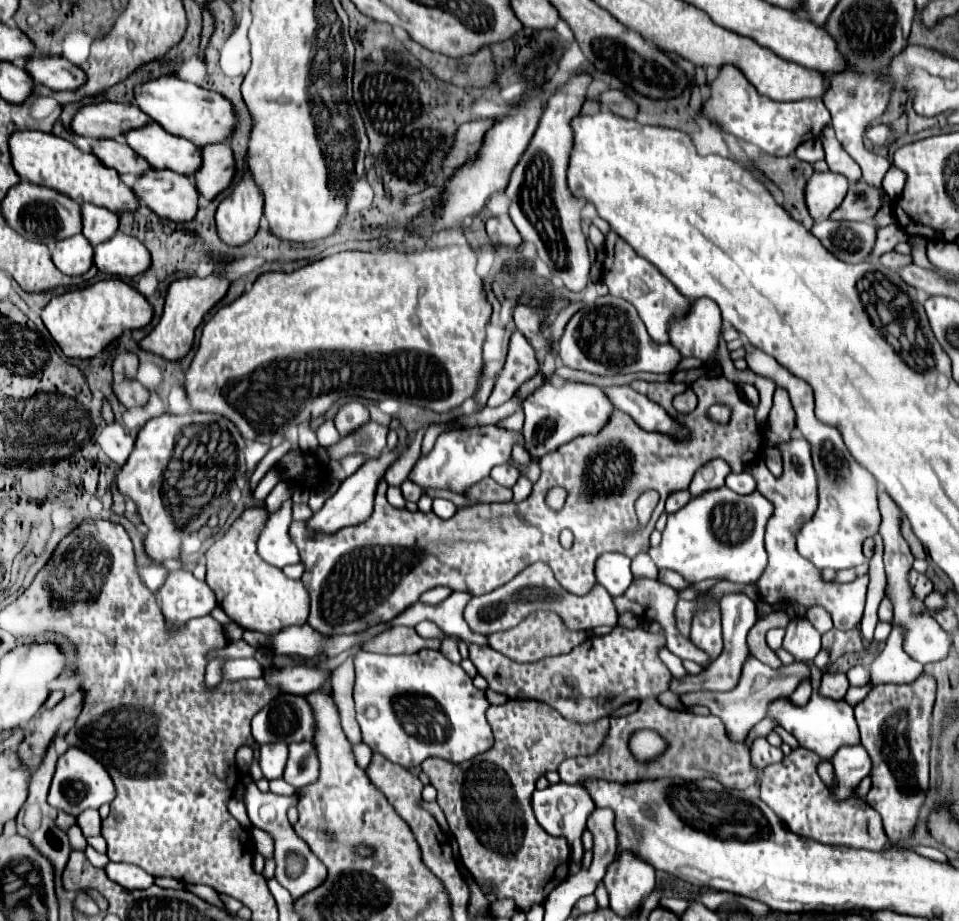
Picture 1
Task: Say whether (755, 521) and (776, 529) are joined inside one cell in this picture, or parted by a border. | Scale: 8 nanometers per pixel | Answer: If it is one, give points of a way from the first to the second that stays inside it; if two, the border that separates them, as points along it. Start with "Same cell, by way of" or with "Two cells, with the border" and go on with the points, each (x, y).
Two cells, with the border (756, 489), (774, 506), (774, 512), (766, 525), (764, 537), (768, 564), (756, 583)

